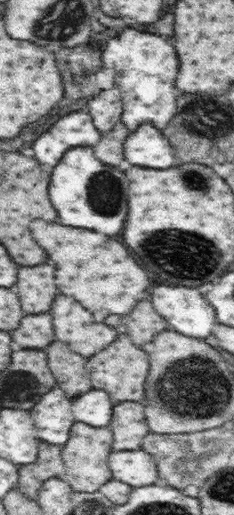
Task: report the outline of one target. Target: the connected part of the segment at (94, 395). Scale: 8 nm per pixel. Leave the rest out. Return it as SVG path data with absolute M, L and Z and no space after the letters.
M92 388L72 400L73 417L91 427L109 426L113 407L109 394L101 389Z

